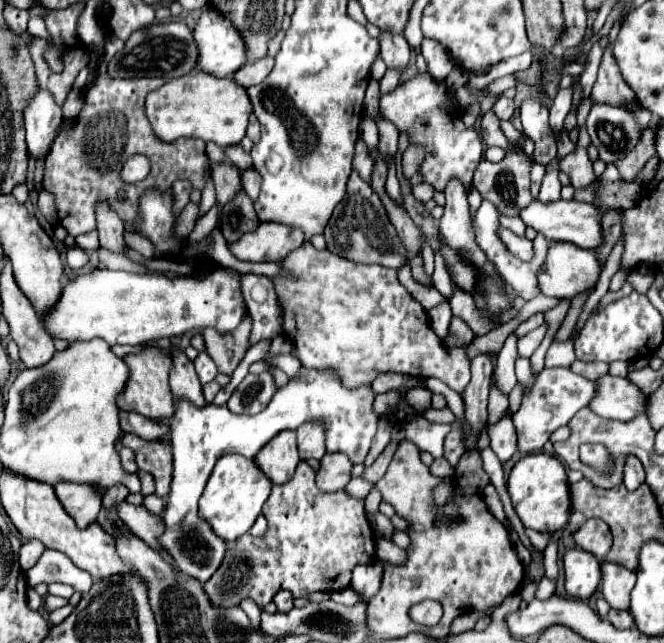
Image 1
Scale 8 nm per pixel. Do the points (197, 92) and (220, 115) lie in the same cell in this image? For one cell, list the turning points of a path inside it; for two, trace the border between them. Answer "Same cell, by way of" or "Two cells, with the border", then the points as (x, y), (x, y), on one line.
Same cell, by way of (211, 102)

